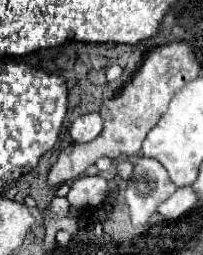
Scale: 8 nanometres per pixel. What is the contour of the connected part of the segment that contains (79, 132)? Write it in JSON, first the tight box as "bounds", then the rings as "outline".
{"bounds":[70,112,102,142],"outline":[[[88,112],[74,120],[70,126],[70,136],[74,142],[90,142],[102,132],[102,116],[100,112]]]}

